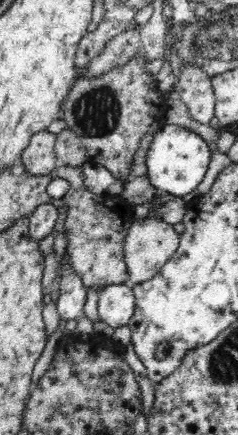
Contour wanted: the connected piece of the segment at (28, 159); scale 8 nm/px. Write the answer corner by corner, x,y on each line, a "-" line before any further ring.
46,130
32,135
28,147
21,153
20,160
30,175
45,176
58,166
55,152
57,135

